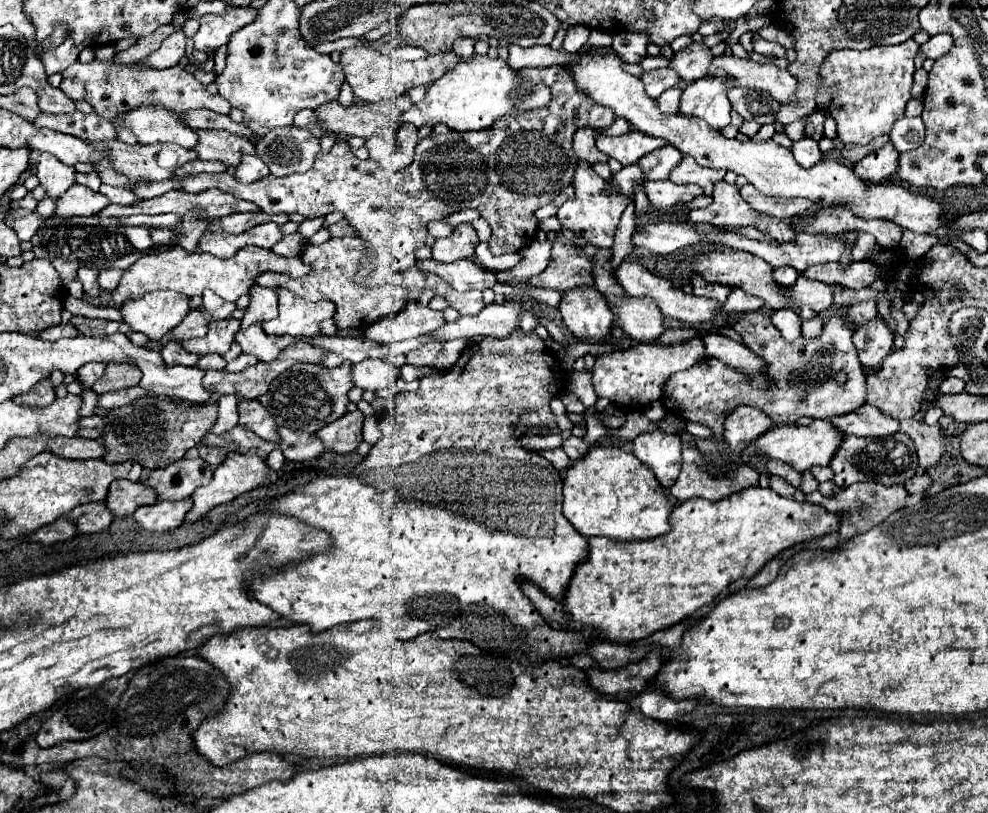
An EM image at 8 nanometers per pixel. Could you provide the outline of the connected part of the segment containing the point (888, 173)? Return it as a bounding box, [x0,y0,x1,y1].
[853,142,897,184]

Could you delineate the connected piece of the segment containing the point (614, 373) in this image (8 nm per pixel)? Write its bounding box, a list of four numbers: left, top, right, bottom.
[593,338,705,412]

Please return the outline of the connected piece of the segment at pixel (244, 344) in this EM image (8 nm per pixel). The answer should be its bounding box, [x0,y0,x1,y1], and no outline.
[235,322,297,362]

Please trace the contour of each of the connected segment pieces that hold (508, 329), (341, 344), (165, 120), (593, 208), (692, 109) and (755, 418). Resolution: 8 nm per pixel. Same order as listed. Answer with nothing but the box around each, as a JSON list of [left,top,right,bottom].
[[433,300,527,342],[307,336,425,368],[113,108,197,150],[557,160,631,248],[679,70,733,130],[725,406,771,450]]

